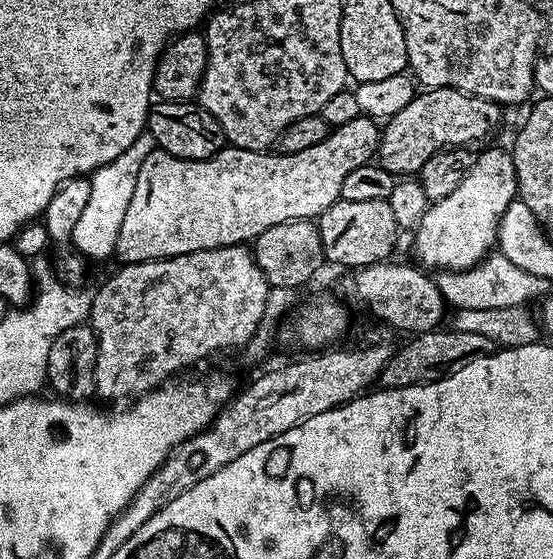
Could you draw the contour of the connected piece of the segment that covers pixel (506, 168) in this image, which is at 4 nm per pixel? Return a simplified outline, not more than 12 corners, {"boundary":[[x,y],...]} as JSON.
{"boundary":[[479,152],[413,234],[430,271],[471,269],[517,195],[513,152]]}

